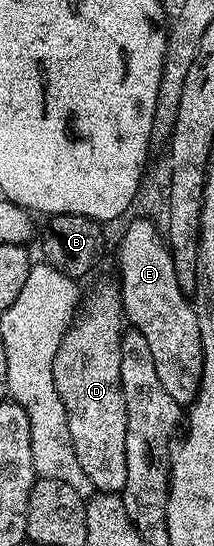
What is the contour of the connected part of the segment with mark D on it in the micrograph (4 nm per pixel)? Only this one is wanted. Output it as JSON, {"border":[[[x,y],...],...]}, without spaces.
{"border":[[[118,283],[99,284],[88,300],[86,297],[81,315],[65,334],[53,362],[55,385],[69,422],[69,438],[73,438],[77,462],[89,474],[96,493],[119,494],[127,484],[127,411],[121,386],[124,331],[123,299],[119,296]]]}

